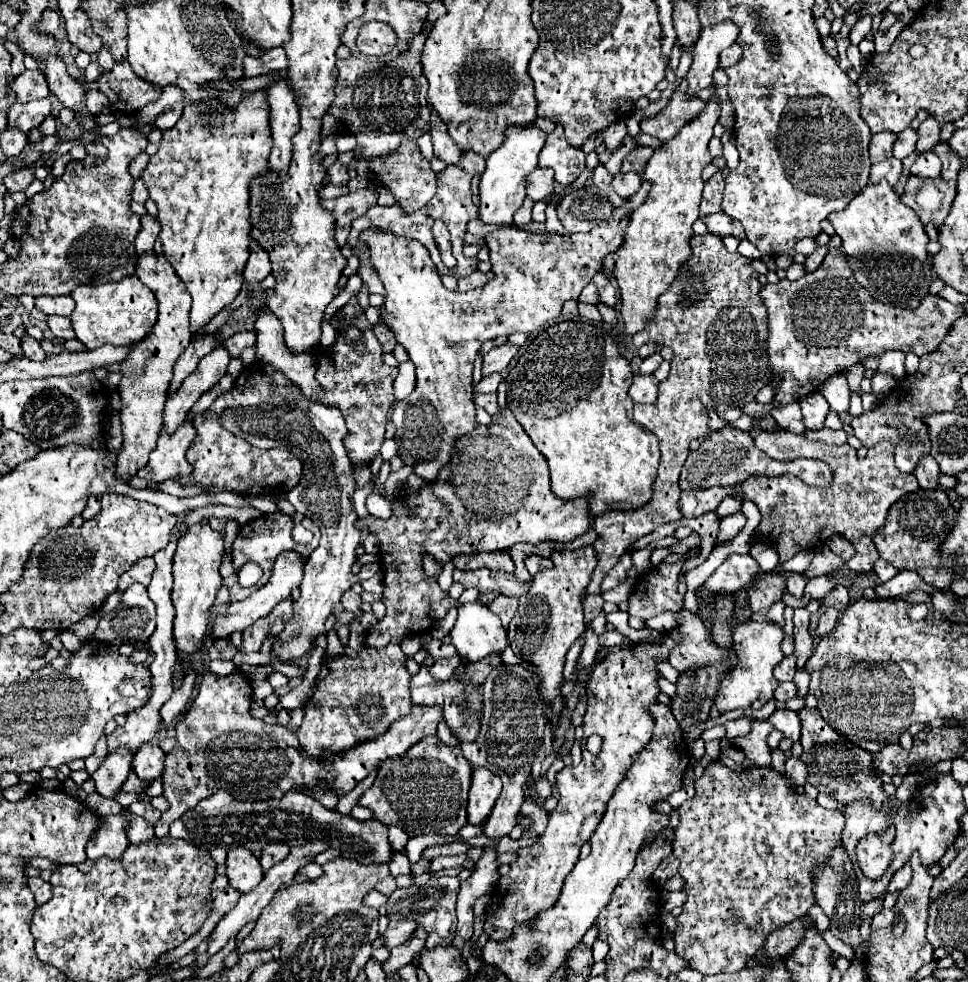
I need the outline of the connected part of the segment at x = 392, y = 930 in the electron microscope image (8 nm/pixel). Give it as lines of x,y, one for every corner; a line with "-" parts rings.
391,920
383,934
383,946
387,950
391,950
391,948
403,944
413,934
415,928
417,928
417,924
413,920
397,920
397,922

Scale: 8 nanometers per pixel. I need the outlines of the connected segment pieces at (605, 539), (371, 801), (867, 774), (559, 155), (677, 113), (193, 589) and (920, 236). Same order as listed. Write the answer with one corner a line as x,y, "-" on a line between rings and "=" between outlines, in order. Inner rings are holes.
713,234
693,236
689,240
689,244
691,244
691,256
681,264
679,274
669,284
669,288
657,298
655,316
647,322
645,330
641,330
633,336
633,344
637,348
641,348
645,342
655,342
659,346
669,346
675,352
669,378
667,378
667,382
659,384
659,402
653,404
651,408
649,406
641,406
639,410
635,408
637,414
633,414
633,420
637,424
641,424
643,428
651,430
659,440
661,462
659,462
659,474
655,480
655,492
653,492
651,502
643,508
629,510
629,512
609,512
609,514
601,514
595,518
593,528
599,534
599,540
593,544
593,548
597,552
597,568
593,570
591,582
585,588
585,596
601,592
599,590
601,578
605,578
605,574
619,562
619,556
627,550
627,546
631,546
641,536
653,532
657,526
677,522
677,518
681,518
681,512
679,512
681,490
677,484
679,472
681,472
681,466
689,454
689,442
693,438
701,440
709,434
707,412
709,410
723,412
727,408
743,408
745,404
755,400
757,392
763,386
767,386
773,376
773,370
767,362
767,358
769,358
767,356
767,308
759,296
759,290
761,290
761,284
757,280
759,274
751,266
751,260
741,256
739,252
735,252
735,254
727,252
723,246
723,240
-
751,374
759,374
759,382
753,380
=
429,736
421,738
417,746
405,752
401,758
387,758
383,762
383,780
377,778
373,786
359,798
359,806
365,806
373,812
373,818
387,824
399,826
407,832
407,836
423,836
423,834
449,834
455,836
467,824
467,792
471,786
473,766
461,754
459,746
447,746
441,738
=
801,708
801,744
803,744
803,762
807,762
809,778
807,782
813,784
823,794
833,794
839,804
847,804
853,798
867,796
873,800
877,808
887,808
887,794
881,790
883,782
873,776
873,766
869,766
871,754
867,750
861,750
853,746
849,740
845,740
841,734
837,734
815,708
=
557,126
555,132
547,136
547,142
539,154
539,166
551,168
555,172
555,180
561,186
569,186
585,168
585,154
583,150
573,150
565,142
565,134
561,126
=
675,90
671,102
667,104
665,110
661,110
655,118
643,120
639,124
643,134
655,136
657,140
665,142
671,140
677,134
677,128
685,126
691,118
697,116
697,110
701,110
701,106
705,106
703,100
699,98
689,98
683,92
=
205,520
193,524
177,542
173,558
173,606
175,606
175,644
181,656
189,656
203,646
209,628
209,608
221,588
219,564
223,556
223,536
215,532
=
887,182
867,184
845,210
829,214
837,236
847,252
853,276
877,300
889,306
917,308
927,296
929,284
935,280
927,254
927,234
923,222
909,210

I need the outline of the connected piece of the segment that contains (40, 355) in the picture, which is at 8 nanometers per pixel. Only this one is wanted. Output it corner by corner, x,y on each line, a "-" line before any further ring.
25,334
21,338
21,344
23,344
23,354
27,354
29,360
45,360
45,352
41,350
39,342
35,338
31,338
29,334

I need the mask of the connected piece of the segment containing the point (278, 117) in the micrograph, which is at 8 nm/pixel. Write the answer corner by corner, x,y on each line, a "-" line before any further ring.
275,80
267,88
269,102
269,128
273,138
273,148
269,154
269,164
279,174
285,174
291,158
291,138
297,132
297,104
293,102
293,92
285,80

